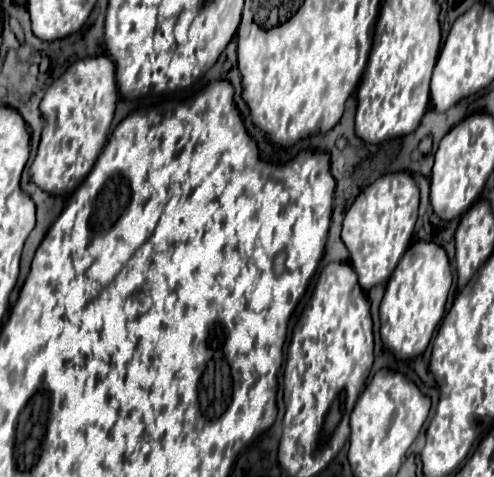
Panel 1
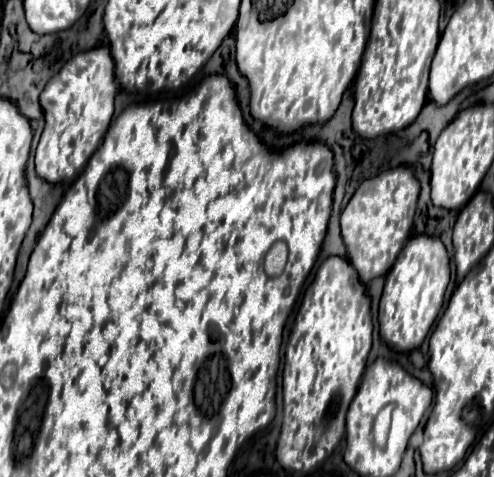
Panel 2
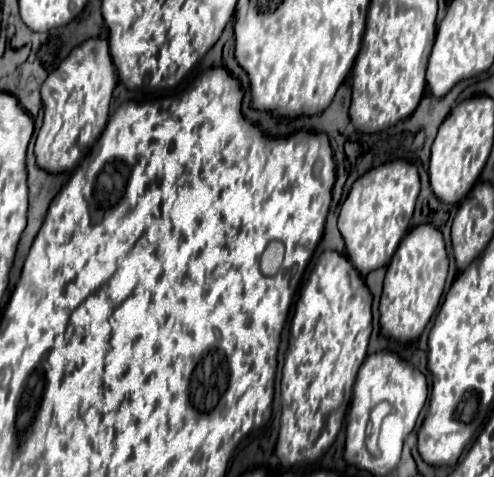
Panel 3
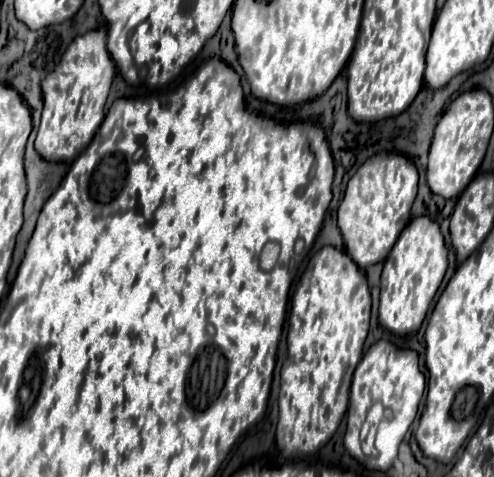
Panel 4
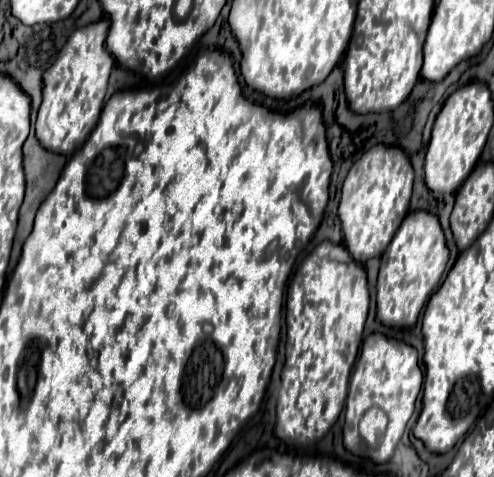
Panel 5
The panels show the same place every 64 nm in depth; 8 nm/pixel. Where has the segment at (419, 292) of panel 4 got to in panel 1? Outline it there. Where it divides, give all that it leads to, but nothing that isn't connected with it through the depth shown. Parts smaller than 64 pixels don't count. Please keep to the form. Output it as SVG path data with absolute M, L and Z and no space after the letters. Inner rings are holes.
M418 242L404 252L386 284L386 292L380 304L380 322L382 322L380 336L384 346L394 356L404 360L404 358L416 358L418 354L424 352L438 322L444 316L450 286L452 286L452 270L446 250L442 246Z

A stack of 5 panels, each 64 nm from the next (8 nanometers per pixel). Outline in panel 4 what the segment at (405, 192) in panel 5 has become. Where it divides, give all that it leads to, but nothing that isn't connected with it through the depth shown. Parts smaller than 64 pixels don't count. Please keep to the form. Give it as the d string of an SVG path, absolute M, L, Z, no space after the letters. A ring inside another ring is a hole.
M378 152L370 156L348 180L344 198L338 206L338 226L346 254L360 266L382 262L394 246L398 234L410 220L410 208L418 190L416 166L402 154Z

